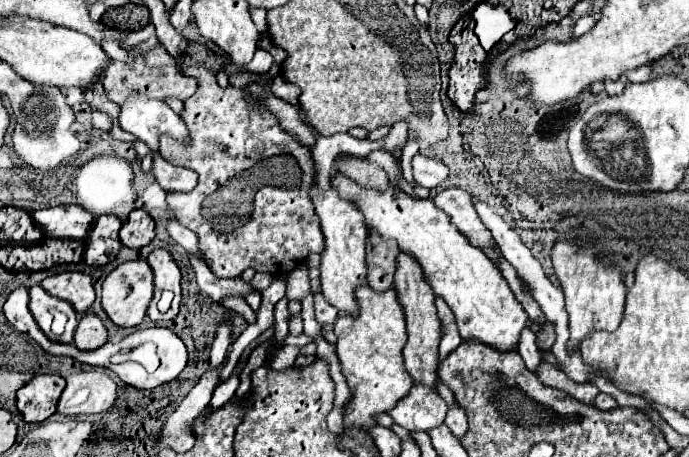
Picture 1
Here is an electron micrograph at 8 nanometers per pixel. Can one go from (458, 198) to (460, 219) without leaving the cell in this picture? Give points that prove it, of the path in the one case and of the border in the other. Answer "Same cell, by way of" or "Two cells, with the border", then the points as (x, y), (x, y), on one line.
Same cell, by way of (466, 209)

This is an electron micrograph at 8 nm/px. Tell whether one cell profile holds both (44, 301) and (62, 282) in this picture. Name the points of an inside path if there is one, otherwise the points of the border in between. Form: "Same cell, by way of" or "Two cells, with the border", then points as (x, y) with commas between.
Two cells, with the border (41, 284), (41, 287), (53, 297), (73, 305), (79, 316)

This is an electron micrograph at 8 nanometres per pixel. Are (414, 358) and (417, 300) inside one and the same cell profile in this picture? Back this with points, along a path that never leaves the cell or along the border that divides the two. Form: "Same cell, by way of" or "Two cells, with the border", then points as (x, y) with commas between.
Same cell, by way of (415, 329)

